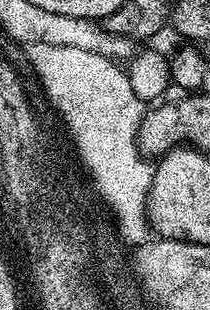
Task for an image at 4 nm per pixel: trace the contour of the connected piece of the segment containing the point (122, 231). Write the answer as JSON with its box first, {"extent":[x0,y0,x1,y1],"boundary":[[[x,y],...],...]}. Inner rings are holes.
{"extent":[27,43,154,245],"boundary":[[[33,43],[27,48],[28,59],[48,94],[48,99],[60,110],[63,126],[74,144],[75,154],[82,164],[87,178],[96,186],[96,191],[105,199],[106,207],[114,220],[115,230],[125,243],[139,245],[149,242],[148,193],[152,189],[154,167],[138,146],[138,132],[146,114],[146,103],[134,93],[127,70],[115,59],[107,59],[98,53],[86,53],[86,49],[74,49],[70,45],[46,45]]]}

